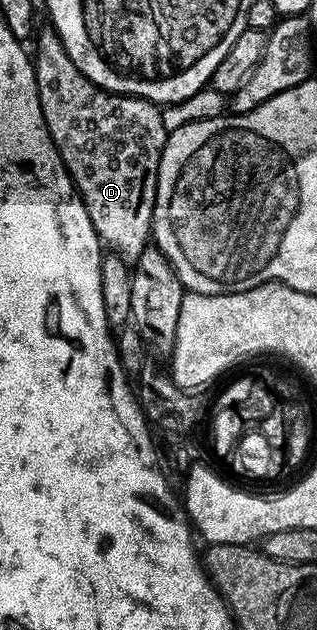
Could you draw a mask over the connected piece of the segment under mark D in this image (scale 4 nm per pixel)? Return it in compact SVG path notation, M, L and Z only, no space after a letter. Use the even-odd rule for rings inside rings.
M46 28L40 34L41 31L35 38L37 42L37 53L32 59L32 64L33 71L35 72L35 80L37 81L37 91L39 92L39 104L43 108L43 120L47 124L47 132L59 152L59 156L63 160L63 164L67 168L71 180L77 186L77 195L81 197L81 203L87 208L87 216L91 216L91 224L95 228L98 238L101 239L102 243L112 253L119 255L126 262L133 264L142 252L145 251L145 247L150 245L151 242L153 209L157 203L157 173L159 172L159 164L161 163L167 137L167 131L161 119L162 111L154 103L148 102L145 98L132 98L130 94L112 94L110 90L100 90L95 84L91 84L91 80L87 80L87 76L83 76L83 72L79 72L77 65L67 56L61 39L57 37L52 29Z

